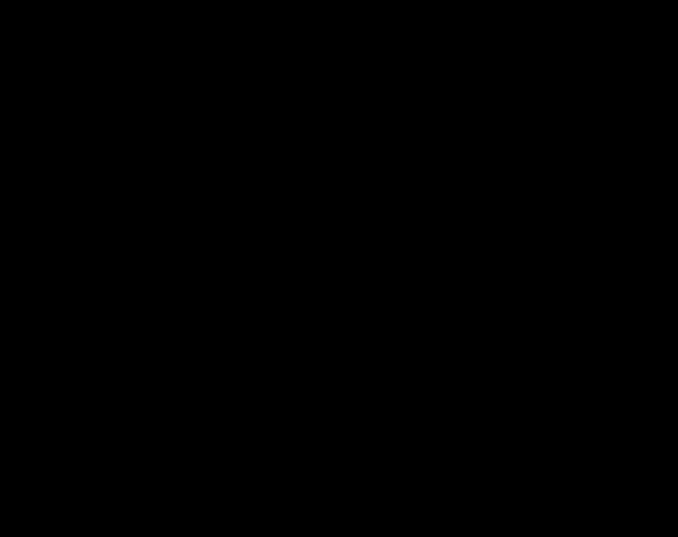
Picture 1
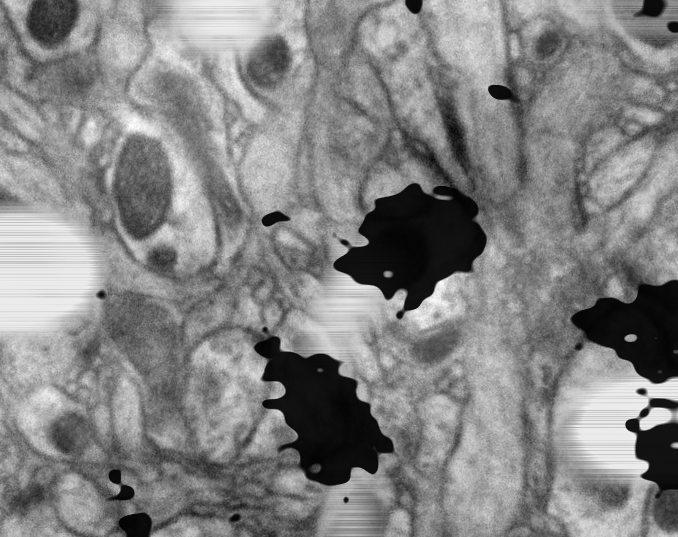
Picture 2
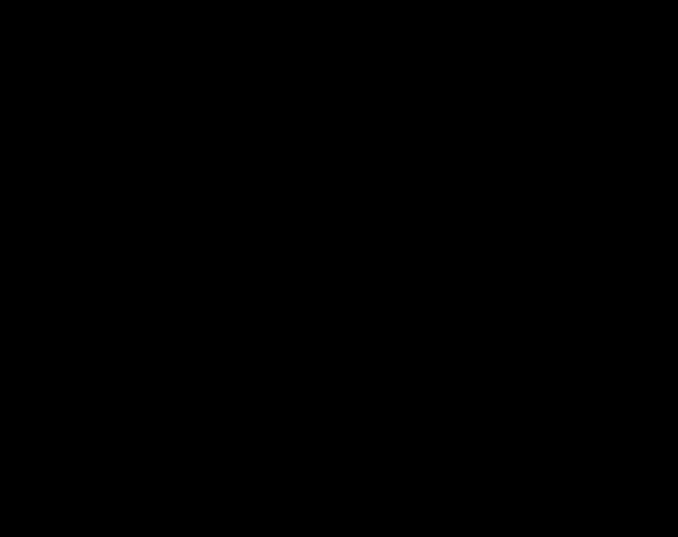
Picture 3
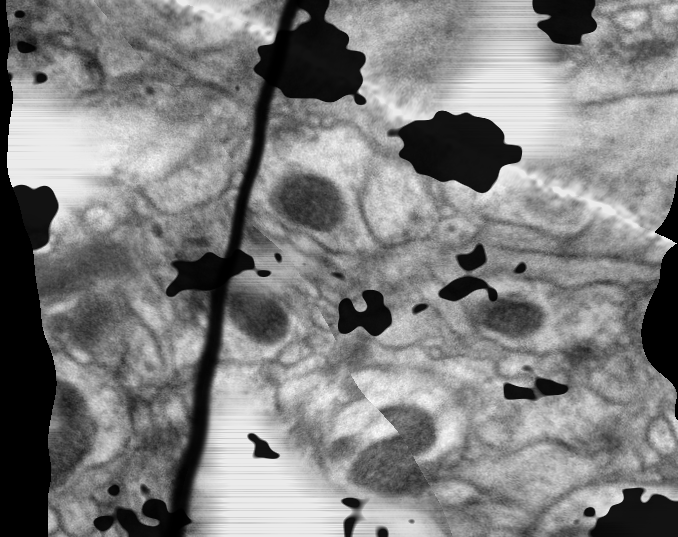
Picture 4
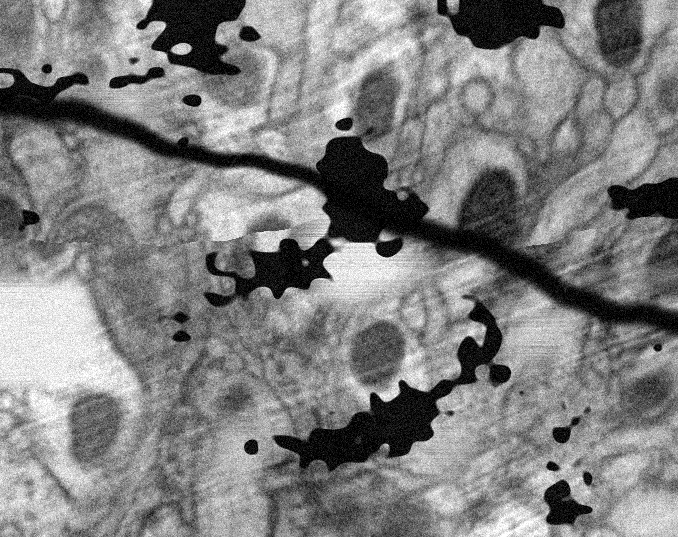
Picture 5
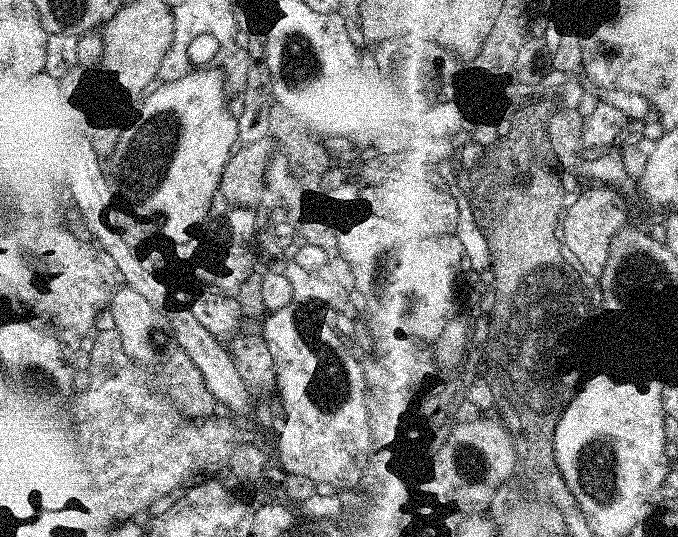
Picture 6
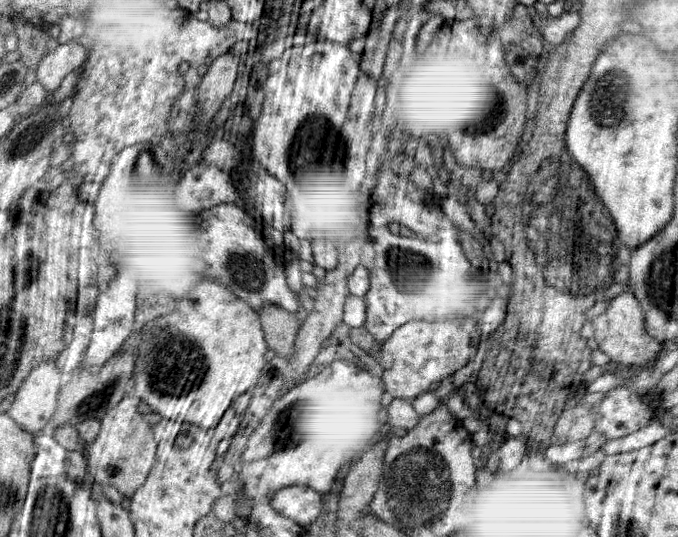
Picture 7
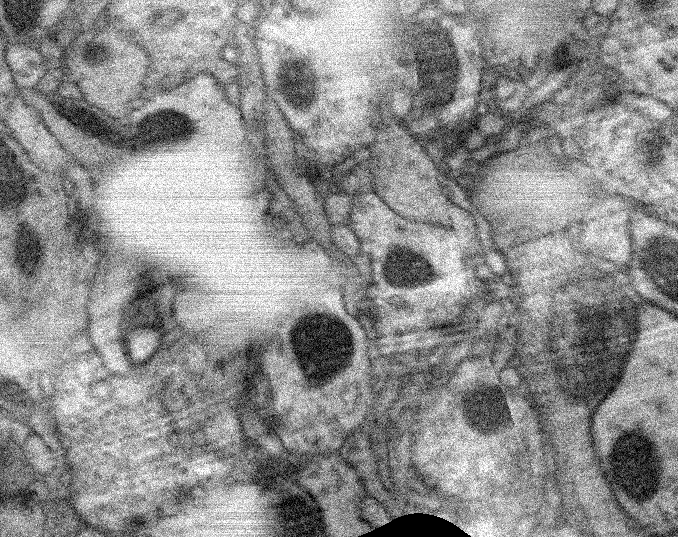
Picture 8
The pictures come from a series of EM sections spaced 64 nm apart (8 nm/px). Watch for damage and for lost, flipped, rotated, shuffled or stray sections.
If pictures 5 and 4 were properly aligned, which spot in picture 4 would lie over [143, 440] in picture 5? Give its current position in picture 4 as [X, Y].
[150, 35]

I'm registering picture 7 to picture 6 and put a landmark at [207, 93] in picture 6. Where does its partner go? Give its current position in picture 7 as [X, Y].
[208, 403]

